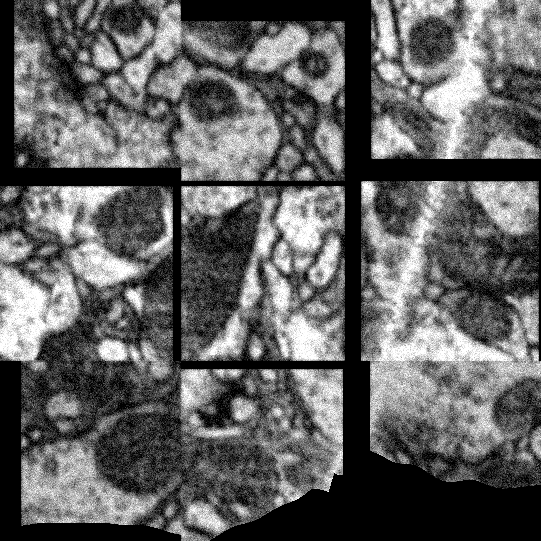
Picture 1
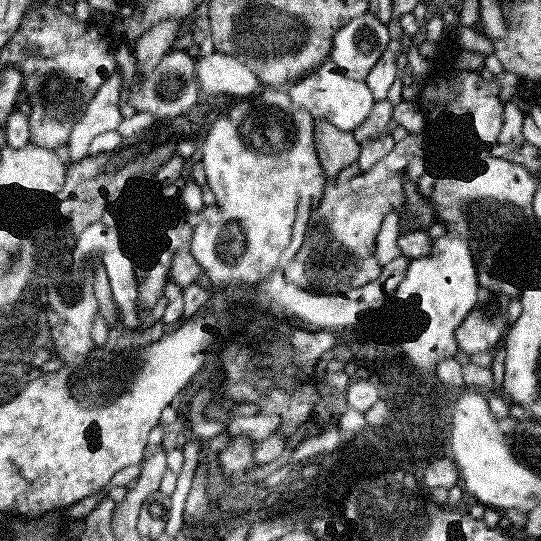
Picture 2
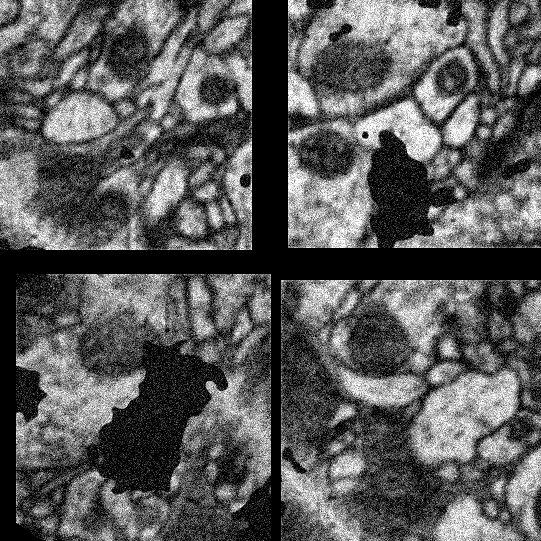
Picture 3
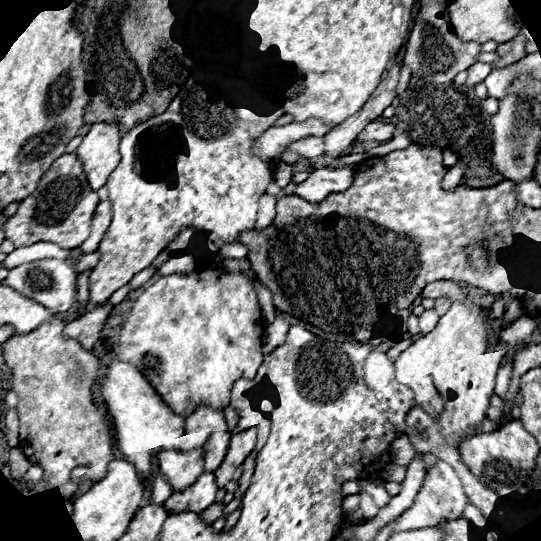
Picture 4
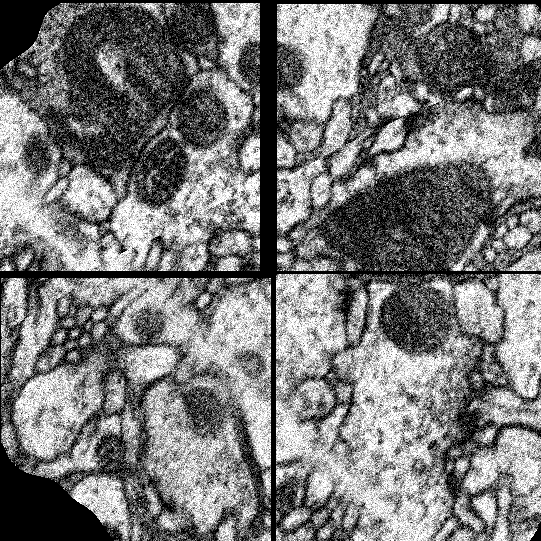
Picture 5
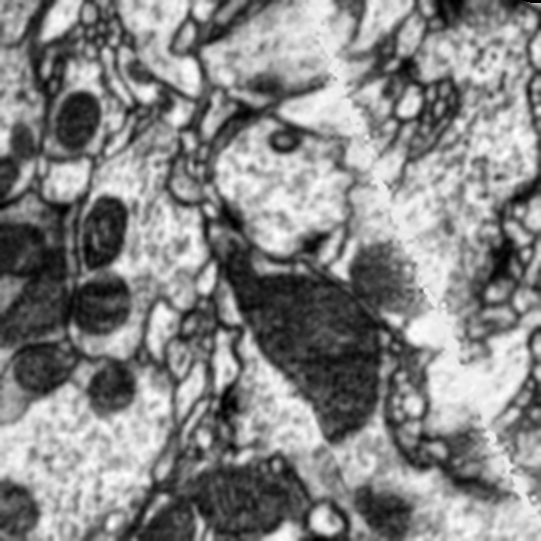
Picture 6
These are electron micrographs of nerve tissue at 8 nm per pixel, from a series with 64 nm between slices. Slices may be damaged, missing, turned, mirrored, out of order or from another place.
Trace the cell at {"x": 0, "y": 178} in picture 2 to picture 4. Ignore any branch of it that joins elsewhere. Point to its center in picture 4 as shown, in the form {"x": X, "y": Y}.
{"x": 98, "y": 150}

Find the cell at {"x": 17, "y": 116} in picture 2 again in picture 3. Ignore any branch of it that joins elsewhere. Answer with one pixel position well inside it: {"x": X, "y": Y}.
{"x": 76, "y": 82}

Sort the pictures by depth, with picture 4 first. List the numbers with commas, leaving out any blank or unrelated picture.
4, 6, 5, 1, 3, 2

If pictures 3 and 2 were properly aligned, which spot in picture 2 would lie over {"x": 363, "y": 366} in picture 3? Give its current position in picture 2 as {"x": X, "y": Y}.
{"x": 326, "y": 290}

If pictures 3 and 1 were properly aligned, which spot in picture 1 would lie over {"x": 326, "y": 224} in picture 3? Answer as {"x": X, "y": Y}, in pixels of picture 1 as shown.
{"x": 199, "y": 169}

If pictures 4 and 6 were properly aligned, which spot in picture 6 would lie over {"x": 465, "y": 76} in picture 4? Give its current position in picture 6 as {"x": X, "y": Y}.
{"x": 211, "y": 538}

